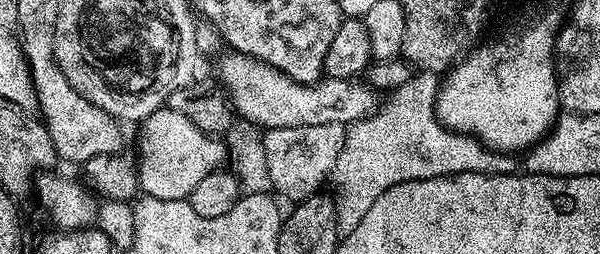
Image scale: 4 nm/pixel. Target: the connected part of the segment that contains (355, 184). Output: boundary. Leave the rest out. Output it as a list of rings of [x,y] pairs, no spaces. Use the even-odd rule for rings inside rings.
[[[417,71],[407,79],[402,86],[392,90],[389,97],[380,102],[379,108],[369,116],[354,121],[345,131],[343,151],[339,151],[339,159],[335,163],[331,174],[332,192],[337,202],[337,232],[342,238],[351,235],[355,227],[371,211],[371,203],[383,195],[391,187],[408,181],[431,179],[432,177],[446,177],[456,173],[511,173],[514,172],[514,158],[507,153],[498,153],[487,148],[482,141],[470,137],[467,133],[454,133],[446,125],[442,125],[437,117],[435,108],[439,77],[436,73]]]

